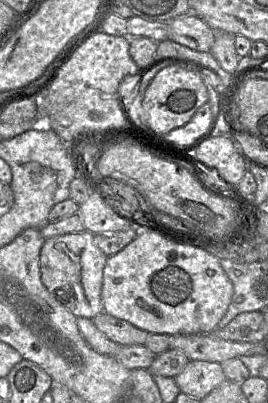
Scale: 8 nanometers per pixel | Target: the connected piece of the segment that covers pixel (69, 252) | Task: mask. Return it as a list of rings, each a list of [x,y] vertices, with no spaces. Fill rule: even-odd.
[[[85,230],[46,239],[40,252],[41,281],[51,295],[76,317],[93,319],[103,312],[101,290],[107,256],[95,244],[94,234]]]

